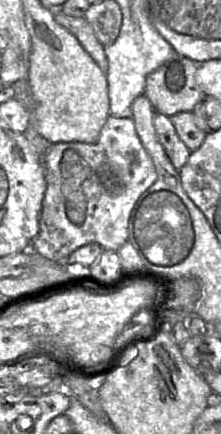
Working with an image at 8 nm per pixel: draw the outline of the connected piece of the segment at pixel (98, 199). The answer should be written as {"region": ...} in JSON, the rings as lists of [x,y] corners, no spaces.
{"region":[[[109,115],[95,143],[51,143],[42,162],[46,190],[39,232],[32,239],[30,249],[55,262],[65,262],[72,252],[89,243],[97,243],[103,250],[117,252],[128,241],[128,222],[136,201],[157,179],[152,159],[136,133],[133,118]]]}

